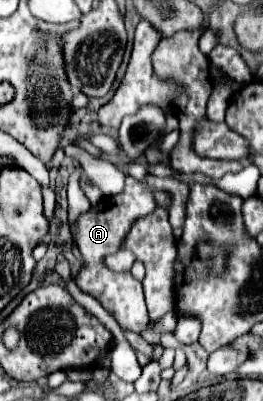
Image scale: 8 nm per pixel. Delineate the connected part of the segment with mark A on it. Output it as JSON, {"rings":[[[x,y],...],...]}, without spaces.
{"rings":[[[146,175],[145,181],[136,181],[136,179],[126,179],[126,189],[114,197],[104,197],[102,205],[90,207],[90,211],[82,213],[78,219],[74,219],[70,223],[70,233],[74,239],[74,245],[78,247],[80,255],[82,255],[82,267],[78,271],[78,275],[74,277],[76,285],[84,291],[90,293],[92,297],[96,297],[100,301],[100,305],[112,313],[112,317],[118,321],[118,325],[122,327],[122,331],[144,331],[150,323],[148,311],[146,311],[146,303],[144,303],[144,293],[142,293],[142,283],[138,279],[132,277],[132,273],[112,273],[106,263],[104,257],[116,253],[122,245],[126,235],[130,233],[132,225],[140,219],[146,217],[150,213],[154,213],[156,203],[154,197],[150,195],[150,187],[166,187],[172,193],[172,205],[169,211],[169,222],[173,228],[182,227],[185,215],[186,197],[188,197],[188,185],[175,179],[166,179]]]}

